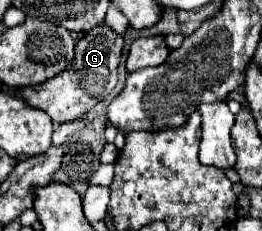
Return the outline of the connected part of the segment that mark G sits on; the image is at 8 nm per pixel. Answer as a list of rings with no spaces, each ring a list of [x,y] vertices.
[[[102,22],[76,42],[74,62],[64,72],[50,78],[48,82],[42,82],[40,86],[22,88],[20,94],[26,100],[26,104],[44,110],[52,118],[52,122],[62,124],[78,120],[84,112],[92,110],[102,98],[106,98],[114,90],[118,82],[120,52],[122,52],[122,36]]]

